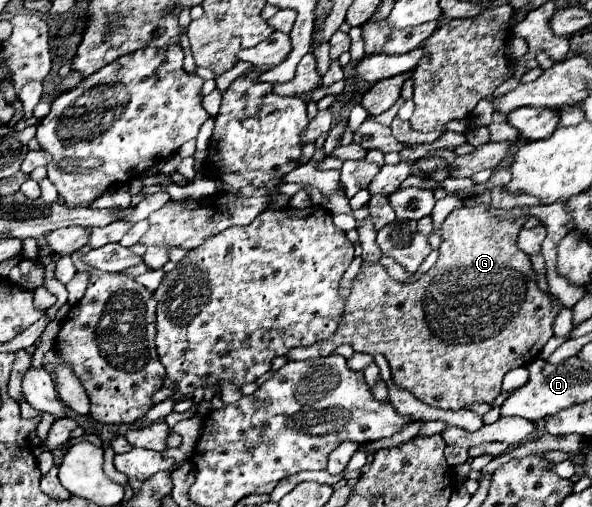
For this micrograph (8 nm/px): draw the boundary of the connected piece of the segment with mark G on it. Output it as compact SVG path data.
M486 188L474 198L482 202L478 206L462 206L450 212L444 220L440 234L442 246L438 262L410 284L394 280L382 264L362 262L358 276L352 280L350 296L346 300L346 312L338 324L338 330L318 344L308 348L292 348L288 360L308 360L330 356L340 344L350 344L354 352L384 354L390 364L392 378L400 390L412 392L428 406L442 410L460 410L466 402L490 404L502 390L502 378L508 370L528 366L538 358L542 346L552 338L552 322L558 314L558 306L550 302L550 294L544 294L532 272L530 258L518 248L518 232L530 216L498 218L488 210L492 190Z

